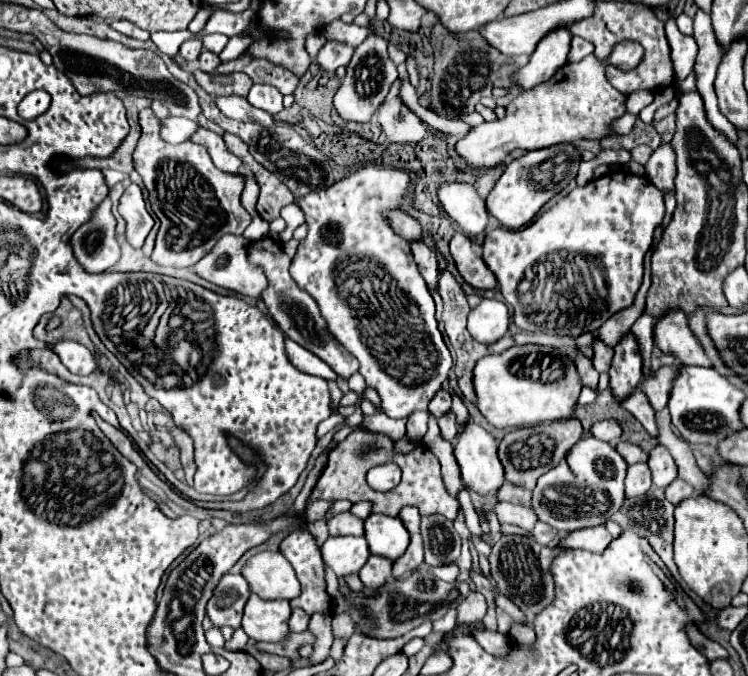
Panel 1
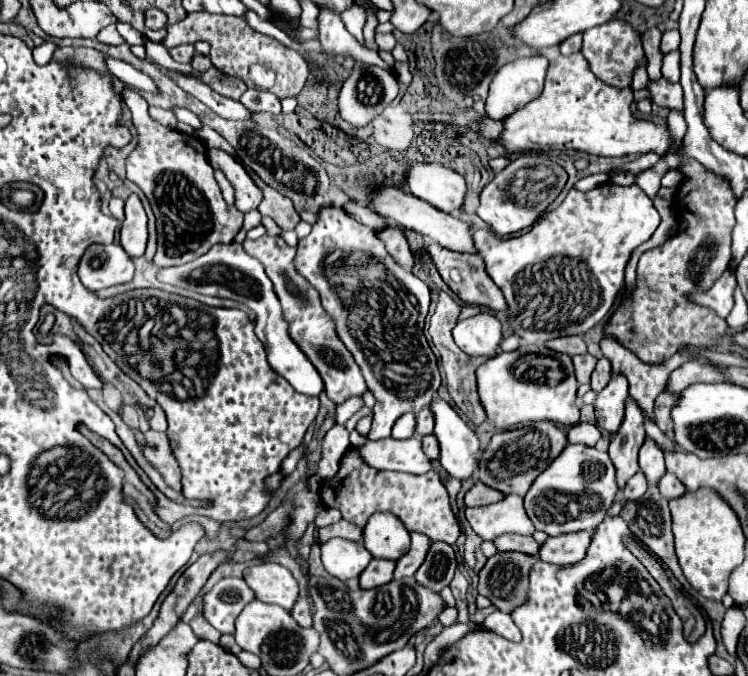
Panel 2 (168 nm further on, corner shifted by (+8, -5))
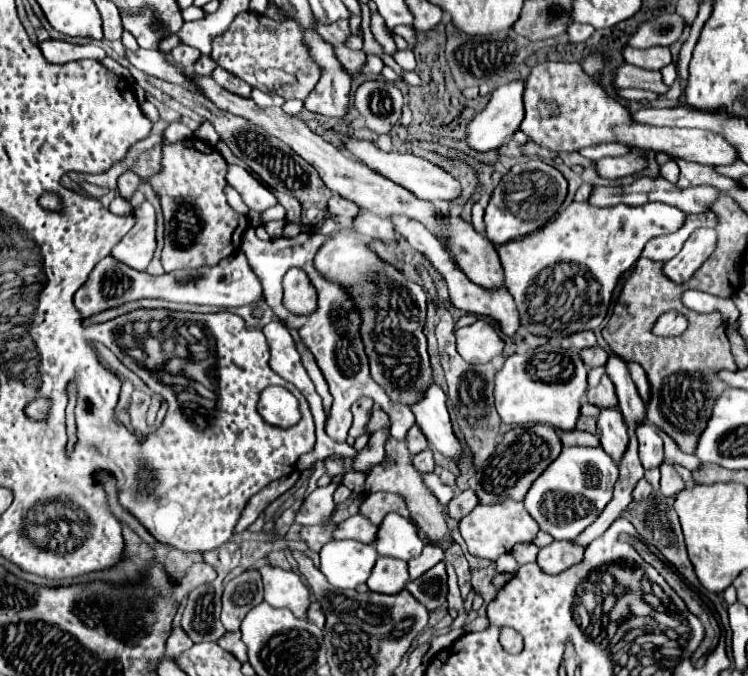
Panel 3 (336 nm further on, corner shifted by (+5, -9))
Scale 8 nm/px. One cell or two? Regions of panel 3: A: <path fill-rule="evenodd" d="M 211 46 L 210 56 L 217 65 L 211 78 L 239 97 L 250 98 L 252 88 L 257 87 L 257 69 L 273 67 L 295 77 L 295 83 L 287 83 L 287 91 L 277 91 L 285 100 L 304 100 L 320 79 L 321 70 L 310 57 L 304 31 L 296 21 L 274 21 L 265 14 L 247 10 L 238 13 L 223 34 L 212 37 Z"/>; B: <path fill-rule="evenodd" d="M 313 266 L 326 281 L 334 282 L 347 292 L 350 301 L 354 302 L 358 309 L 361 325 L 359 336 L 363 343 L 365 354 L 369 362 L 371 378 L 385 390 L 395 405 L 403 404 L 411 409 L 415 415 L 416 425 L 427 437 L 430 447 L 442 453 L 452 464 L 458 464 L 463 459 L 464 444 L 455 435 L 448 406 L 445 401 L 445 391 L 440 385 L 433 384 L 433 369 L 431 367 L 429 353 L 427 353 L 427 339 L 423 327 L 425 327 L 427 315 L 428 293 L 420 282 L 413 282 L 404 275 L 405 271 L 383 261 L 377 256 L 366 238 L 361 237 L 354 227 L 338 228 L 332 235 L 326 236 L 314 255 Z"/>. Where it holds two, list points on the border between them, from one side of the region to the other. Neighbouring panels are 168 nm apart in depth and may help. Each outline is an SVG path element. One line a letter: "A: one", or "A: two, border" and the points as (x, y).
A: two, border (217, 66), (221, 66), (238, 76), (252, 87)
B: two, border (432, 384), (423, 396), (410, 408)

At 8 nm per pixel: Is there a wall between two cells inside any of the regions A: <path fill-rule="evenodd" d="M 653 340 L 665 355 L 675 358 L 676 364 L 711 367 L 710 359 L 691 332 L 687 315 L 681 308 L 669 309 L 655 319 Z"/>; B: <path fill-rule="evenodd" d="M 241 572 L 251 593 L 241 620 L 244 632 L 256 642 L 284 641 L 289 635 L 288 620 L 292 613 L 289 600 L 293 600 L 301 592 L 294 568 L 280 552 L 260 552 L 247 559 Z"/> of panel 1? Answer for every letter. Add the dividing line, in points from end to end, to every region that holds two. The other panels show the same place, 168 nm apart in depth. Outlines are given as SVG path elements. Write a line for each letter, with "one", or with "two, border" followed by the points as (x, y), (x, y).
A: one
B: two, border (251, 593), (255, 593), (264, 599), (283, 598), (288, 600)

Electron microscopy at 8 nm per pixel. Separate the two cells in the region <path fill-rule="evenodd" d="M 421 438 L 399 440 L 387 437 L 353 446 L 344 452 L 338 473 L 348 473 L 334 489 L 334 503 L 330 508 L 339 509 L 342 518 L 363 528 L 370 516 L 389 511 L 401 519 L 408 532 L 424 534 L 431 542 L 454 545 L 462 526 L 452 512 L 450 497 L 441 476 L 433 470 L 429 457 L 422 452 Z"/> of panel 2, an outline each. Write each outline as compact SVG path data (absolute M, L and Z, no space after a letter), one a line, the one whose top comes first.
M387 437L384 440L369 441L359 446L353 446L357 450L361 461L376 470L397 471L412 473L416 476L424 476L425 473L433 471L432 463L429 457L422 452L421 438L409 437L408 439L399 440L393 437Z
M349 448L341 458L338 473L348 473L334 489L334 503L330 508L339 509L342 518L363 528L370 516L382 511L389 511L401 519L408 532L424 534L431 542L444 542L454 545L462 526L452 512L450 497L441 476L436 471L416 476L412 473L376 470L361 461L357 450Z

